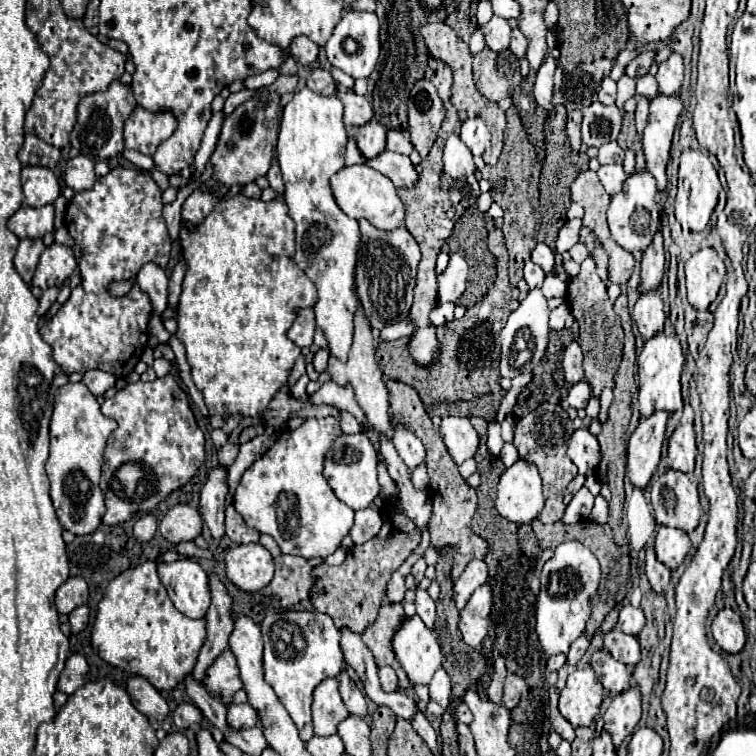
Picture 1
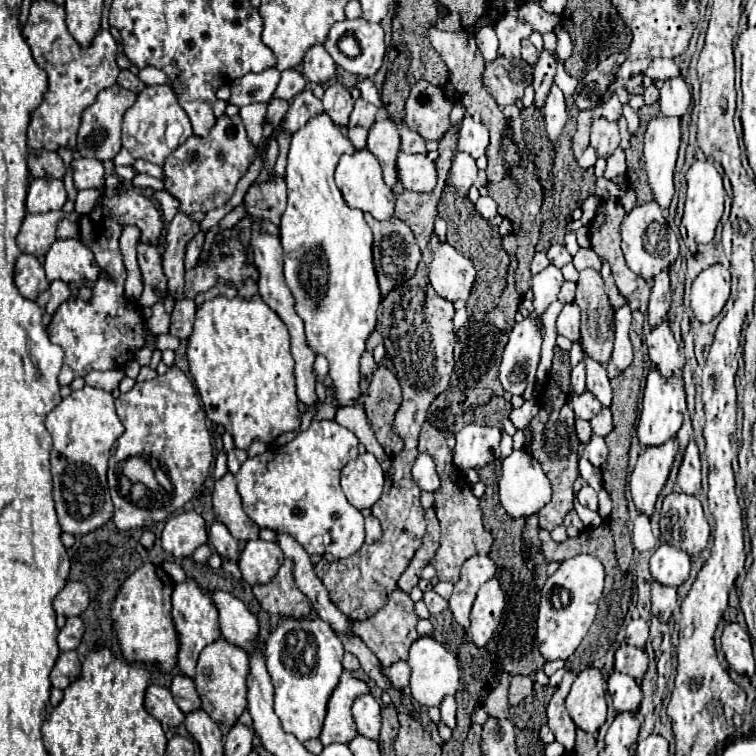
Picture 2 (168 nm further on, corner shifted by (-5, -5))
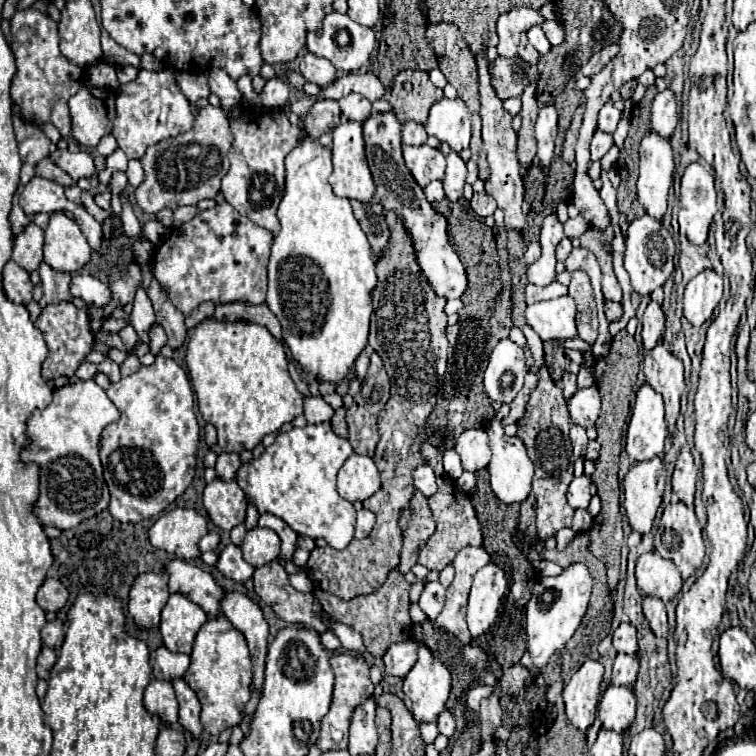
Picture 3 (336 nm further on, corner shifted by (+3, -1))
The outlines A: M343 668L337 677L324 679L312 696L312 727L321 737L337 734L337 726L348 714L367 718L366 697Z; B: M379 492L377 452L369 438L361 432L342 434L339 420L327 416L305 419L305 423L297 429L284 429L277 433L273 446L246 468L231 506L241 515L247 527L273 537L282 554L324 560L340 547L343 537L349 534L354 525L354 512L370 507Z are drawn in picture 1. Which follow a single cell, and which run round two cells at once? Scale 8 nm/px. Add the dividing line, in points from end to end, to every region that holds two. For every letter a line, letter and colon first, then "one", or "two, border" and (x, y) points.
A: two, border (336, 677), (339, 694), (350, 713)
B: two, border (341, 435), (332, 441), (326, 451), (321, 472), (332, 492), (354, 511)

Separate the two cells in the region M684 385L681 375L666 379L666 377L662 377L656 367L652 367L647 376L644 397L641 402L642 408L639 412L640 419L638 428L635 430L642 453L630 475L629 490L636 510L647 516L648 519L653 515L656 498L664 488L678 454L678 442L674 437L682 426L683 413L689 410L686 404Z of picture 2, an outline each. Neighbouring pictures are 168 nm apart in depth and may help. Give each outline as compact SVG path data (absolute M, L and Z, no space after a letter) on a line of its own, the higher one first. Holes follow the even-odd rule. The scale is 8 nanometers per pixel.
M656 367L651 368L643 392L644 397L642 397L642 408L639 412L638 428L635 430L642 450L649 446L666 444L667 440L674 438L677 434L676 432L680 430L683 413L689 410L686 404L684 385L681 375L666 379L666 377L662 377Z
M675 438L666 444L649 446L642 450L636 467L630 475L629 490L636 510L649 519L654 512L654 504L668 480L676 455L678 442Z

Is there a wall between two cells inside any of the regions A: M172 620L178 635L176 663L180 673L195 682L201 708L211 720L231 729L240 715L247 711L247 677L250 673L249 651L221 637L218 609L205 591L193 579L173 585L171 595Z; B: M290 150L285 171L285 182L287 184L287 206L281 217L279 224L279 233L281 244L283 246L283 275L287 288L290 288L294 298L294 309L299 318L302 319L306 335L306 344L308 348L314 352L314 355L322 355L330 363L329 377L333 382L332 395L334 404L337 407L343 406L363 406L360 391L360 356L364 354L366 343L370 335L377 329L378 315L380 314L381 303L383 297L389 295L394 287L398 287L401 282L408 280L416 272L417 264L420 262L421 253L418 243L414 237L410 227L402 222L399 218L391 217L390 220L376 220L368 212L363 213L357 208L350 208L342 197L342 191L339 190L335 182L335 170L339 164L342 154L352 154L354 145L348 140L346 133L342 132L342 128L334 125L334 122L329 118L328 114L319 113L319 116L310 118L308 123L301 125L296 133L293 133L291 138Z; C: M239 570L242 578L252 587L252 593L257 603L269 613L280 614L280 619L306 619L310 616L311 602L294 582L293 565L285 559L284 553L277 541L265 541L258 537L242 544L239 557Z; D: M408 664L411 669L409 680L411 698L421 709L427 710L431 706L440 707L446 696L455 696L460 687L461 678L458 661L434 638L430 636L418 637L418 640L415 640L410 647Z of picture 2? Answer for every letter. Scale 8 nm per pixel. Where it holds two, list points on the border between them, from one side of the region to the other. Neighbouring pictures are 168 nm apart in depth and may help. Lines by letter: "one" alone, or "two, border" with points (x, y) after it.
A: two, border (221, 637), (209, 643), (199, 653), (193, 677)
B: two, border (363, 213), (363, 220), (372, 232), (372, 259), (378, 287), (383, 296)
C: two, border (285, 559), (271, 579), (265, 583), (256, 583), (252, 587)
D: one

